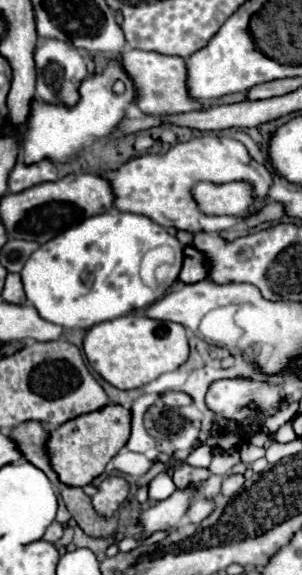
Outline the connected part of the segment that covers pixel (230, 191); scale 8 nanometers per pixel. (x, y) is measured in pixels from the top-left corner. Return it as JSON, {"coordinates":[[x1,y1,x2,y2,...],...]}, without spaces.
{"coordinates":[[200,183,194,189,194,197,200,211,208,215,240,215,252,207,252,189,244,183]]}

